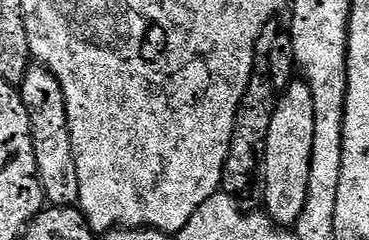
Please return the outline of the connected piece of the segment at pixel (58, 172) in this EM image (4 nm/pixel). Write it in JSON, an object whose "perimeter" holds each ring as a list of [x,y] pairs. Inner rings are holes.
{"perimeter":[[[31,65],[24,74],[23,82],[18,85],[19,96],[23,99],[25,109],[29,113],[33,153],[39,170],[39,184],[43,187],[44,200],[52,207],[75,207],[79,202],[79,186],[77,185],[77,161],[73,161],[73,145],[69,137],[69,117],[65,109],[65,93],[61,93],[61,85],[46,67]]]}

